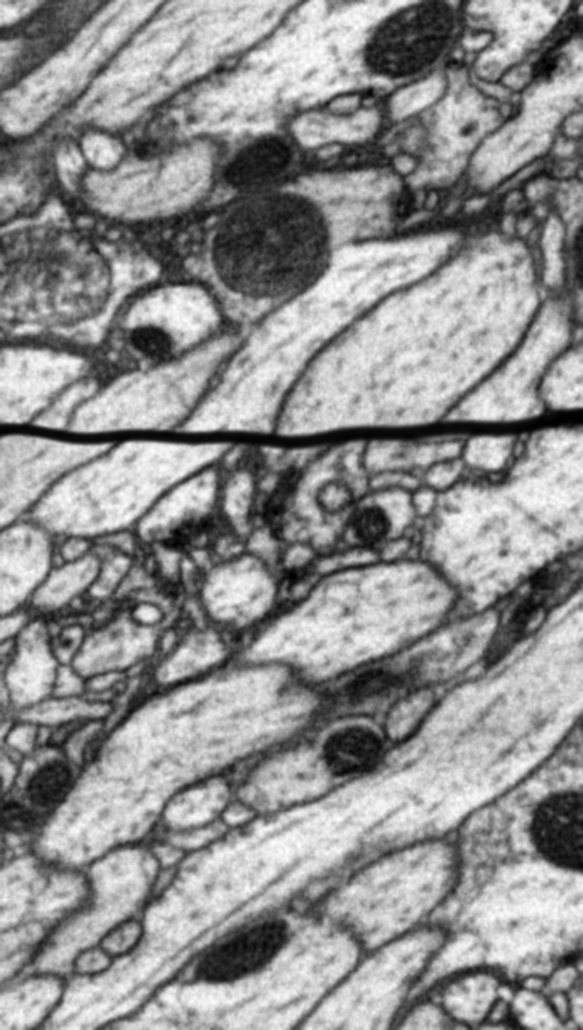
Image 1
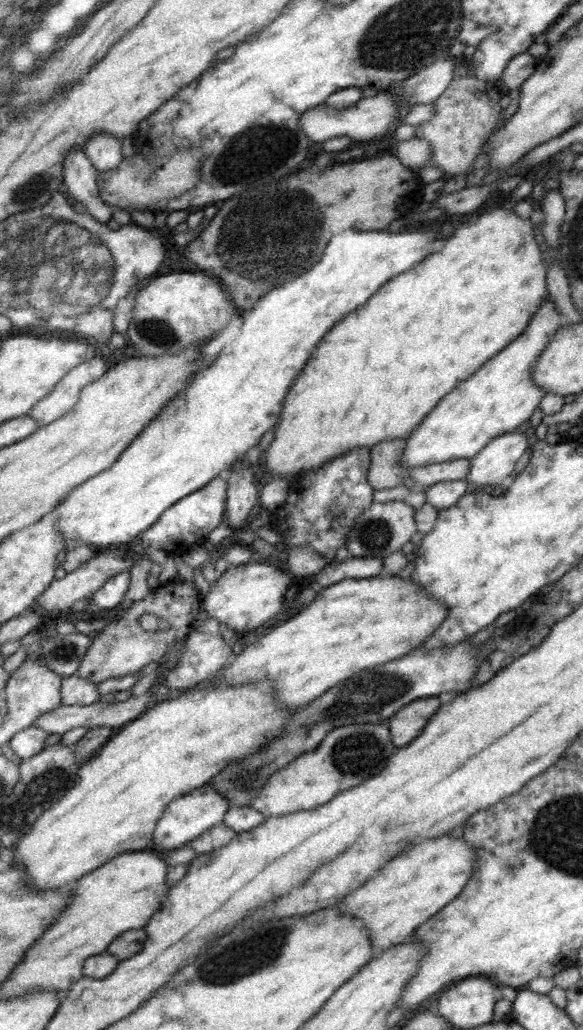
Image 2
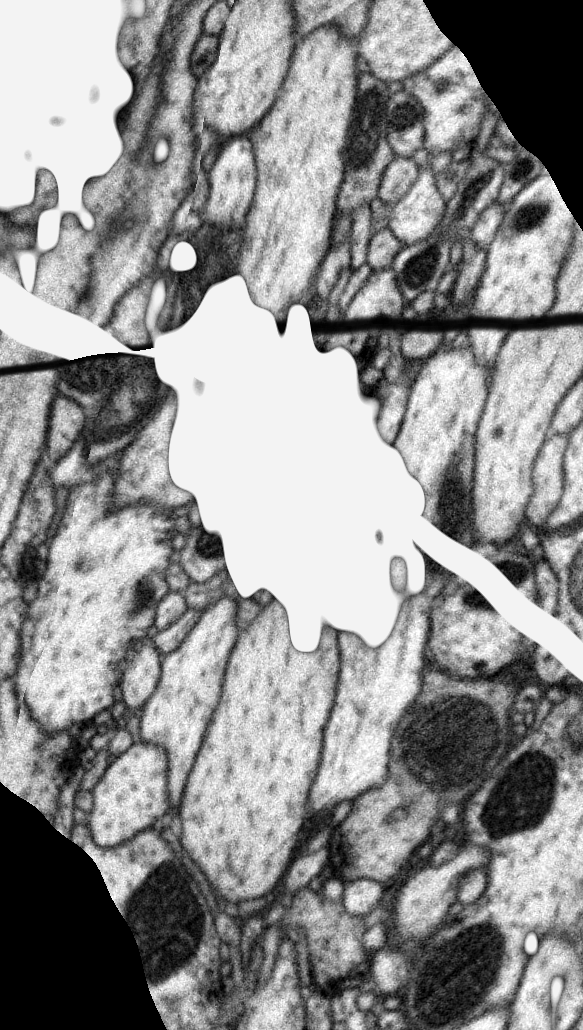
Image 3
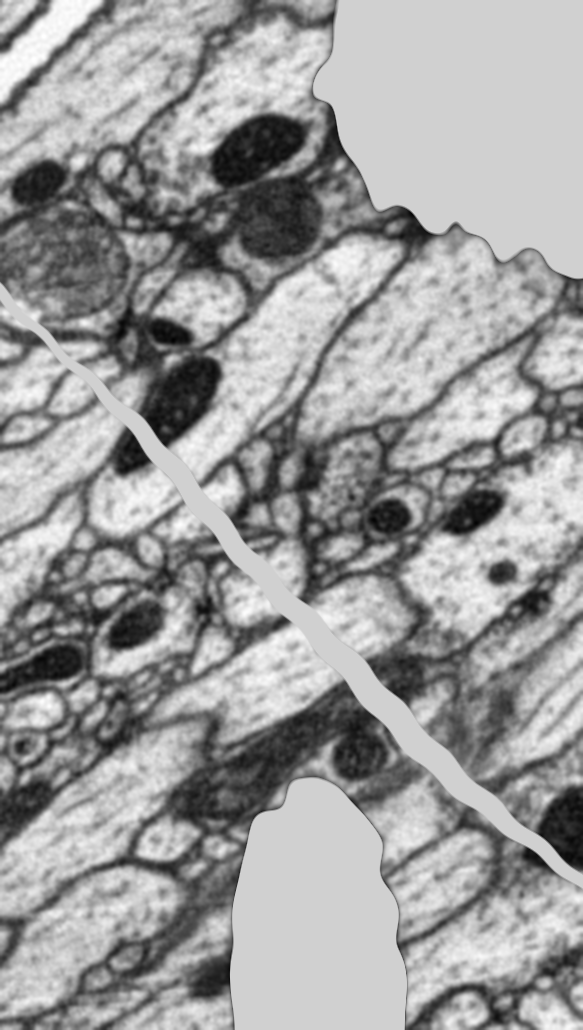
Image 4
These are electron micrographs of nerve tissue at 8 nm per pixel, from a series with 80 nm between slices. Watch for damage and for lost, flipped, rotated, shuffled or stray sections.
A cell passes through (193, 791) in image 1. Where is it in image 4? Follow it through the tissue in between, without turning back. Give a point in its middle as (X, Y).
(170, 837)

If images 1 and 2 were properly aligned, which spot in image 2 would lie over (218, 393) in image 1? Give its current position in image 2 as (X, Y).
(218, 377)

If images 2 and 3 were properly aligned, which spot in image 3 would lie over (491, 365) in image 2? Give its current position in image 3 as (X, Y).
(196, 742)

